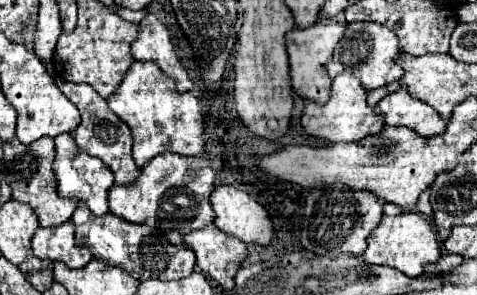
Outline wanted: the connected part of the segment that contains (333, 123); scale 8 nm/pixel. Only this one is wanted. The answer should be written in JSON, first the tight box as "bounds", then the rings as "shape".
{"bounds":[302,73,384,143],"shape":[[[340,73],[332,81],[328,103],[324,105],[310,103],[310,101],[306,103],[304,115],[302,115],[302,127],[308,135],[322,137],[332,143],[338,143],[338,141],[356,143],[368,135],[376,135],[384,127],[384,123],[382,123],[382,115],[376,115],[374,107],[370,109],[370,105],[366,103],[366,91],[362,91],[362,85],[358,83],[358,79],[352,73]]]}

